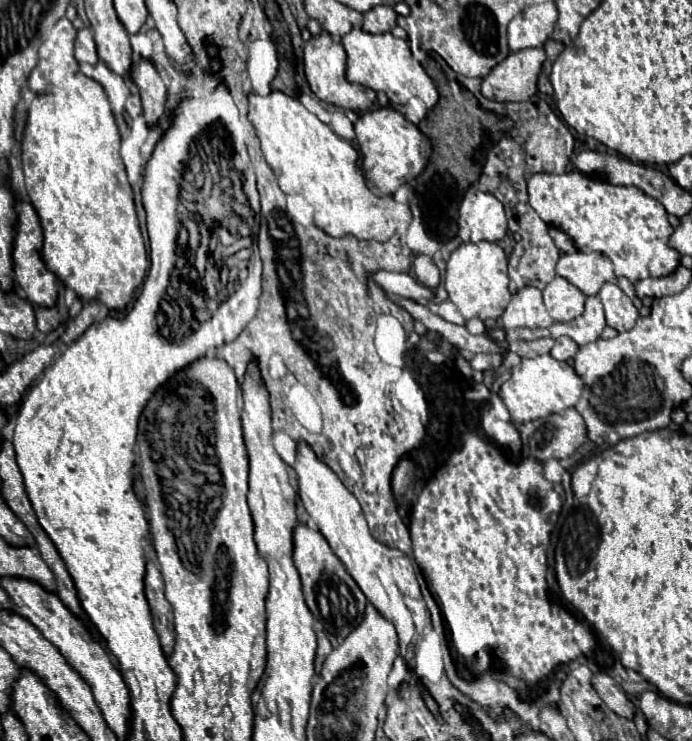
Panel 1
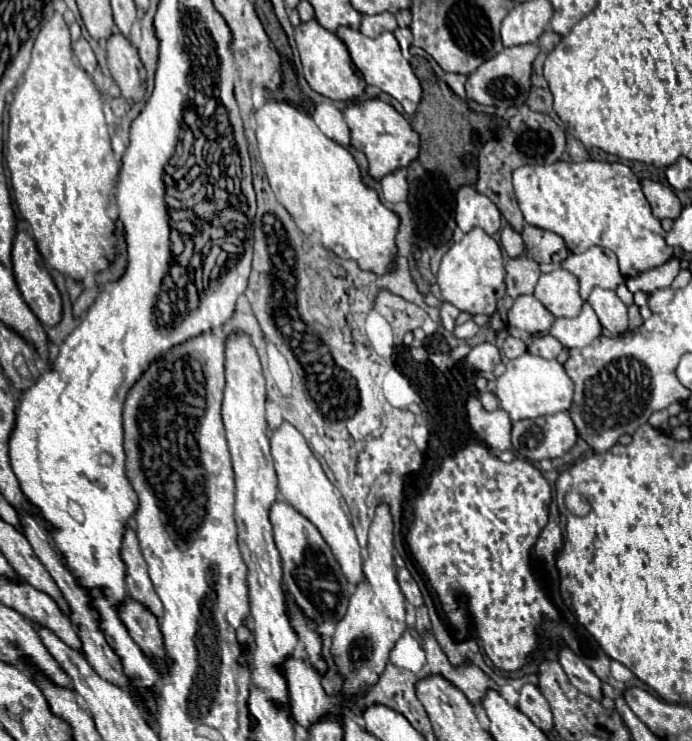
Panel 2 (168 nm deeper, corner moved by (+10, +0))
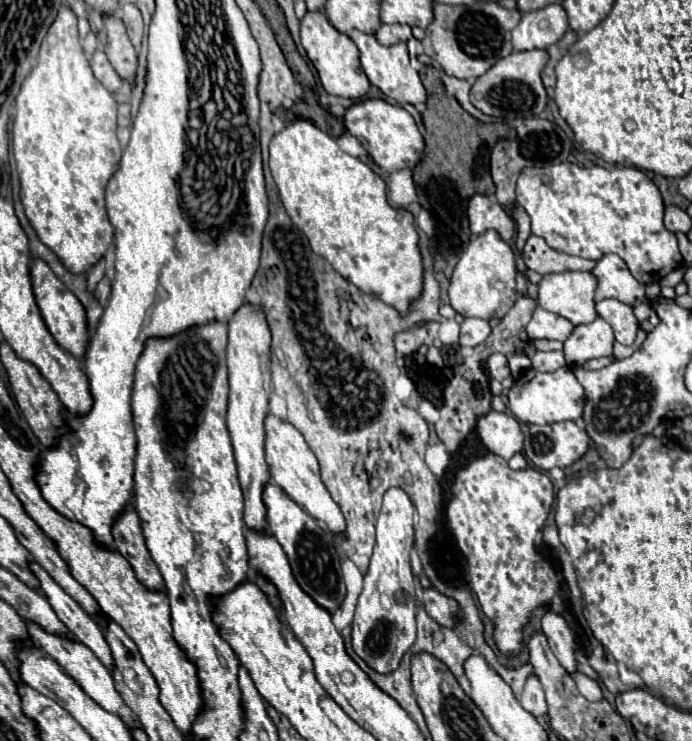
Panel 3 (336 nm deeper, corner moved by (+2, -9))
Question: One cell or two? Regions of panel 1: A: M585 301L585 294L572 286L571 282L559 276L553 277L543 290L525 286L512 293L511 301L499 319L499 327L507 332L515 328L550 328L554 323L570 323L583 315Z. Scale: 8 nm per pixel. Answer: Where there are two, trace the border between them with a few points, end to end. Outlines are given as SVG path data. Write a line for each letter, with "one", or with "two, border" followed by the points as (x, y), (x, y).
A: two, border (541, 290), (542, 304), (554, 322)

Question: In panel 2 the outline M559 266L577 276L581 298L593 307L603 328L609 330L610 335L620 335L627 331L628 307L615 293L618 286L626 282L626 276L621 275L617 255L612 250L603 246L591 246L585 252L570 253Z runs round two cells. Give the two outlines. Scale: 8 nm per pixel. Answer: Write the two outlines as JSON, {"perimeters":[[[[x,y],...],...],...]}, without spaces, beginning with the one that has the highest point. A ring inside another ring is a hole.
{"perimeters":[[[[591,246],[579,254],[570,253],[559,266],[577,276],[584,301],[596,287],[616,290],[626,282],[626,276],[621,275],[617,255],[603,246]]],[[[596,287],[586,302],[593,307],[603,328],[609,330],[610,335],[620,335],[627,331],[628,307],[623,304],[615,290]]]]}

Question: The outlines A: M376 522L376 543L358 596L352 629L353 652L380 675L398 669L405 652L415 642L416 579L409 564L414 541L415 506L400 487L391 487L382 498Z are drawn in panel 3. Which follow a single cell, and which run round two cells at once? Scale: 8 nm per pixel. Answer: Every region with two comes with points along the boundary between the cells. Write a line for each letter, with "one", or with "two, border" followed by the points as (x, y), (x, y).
A: one

